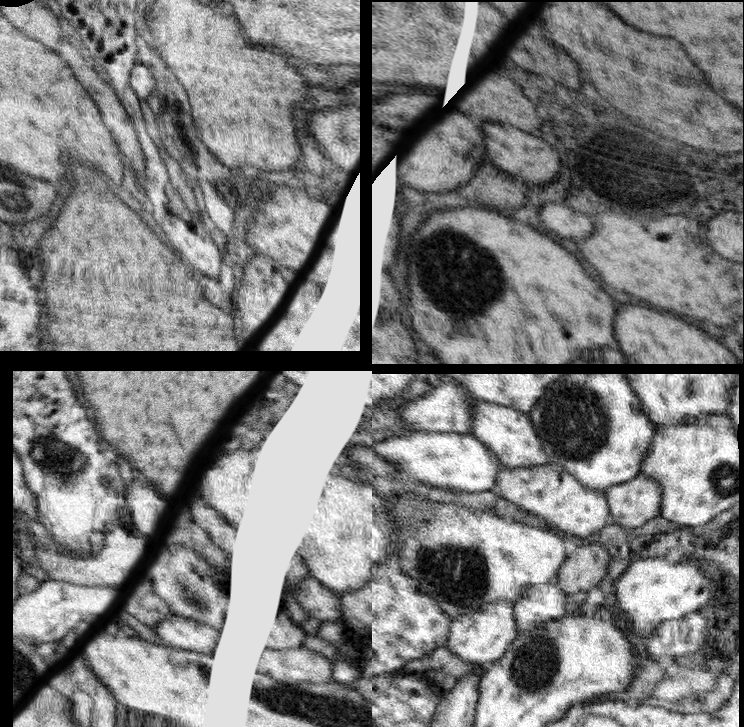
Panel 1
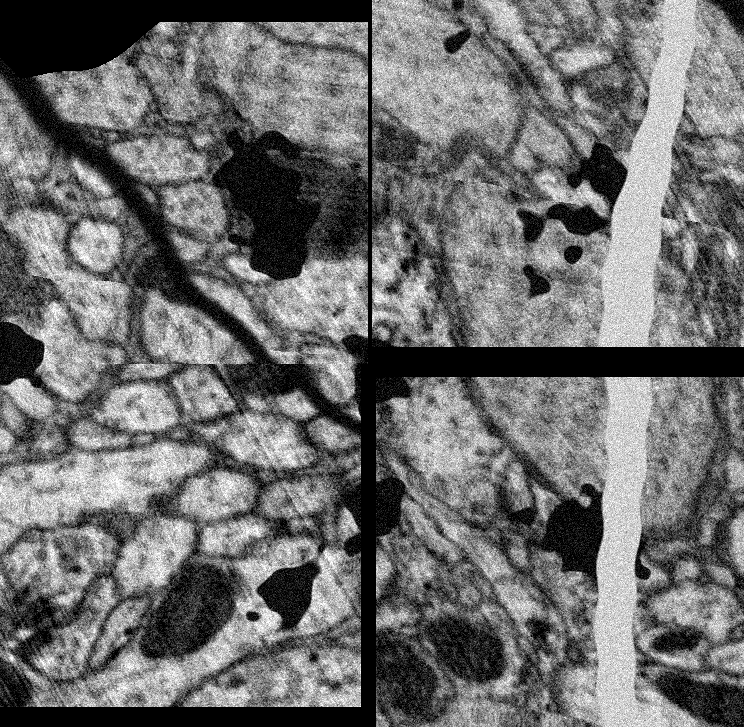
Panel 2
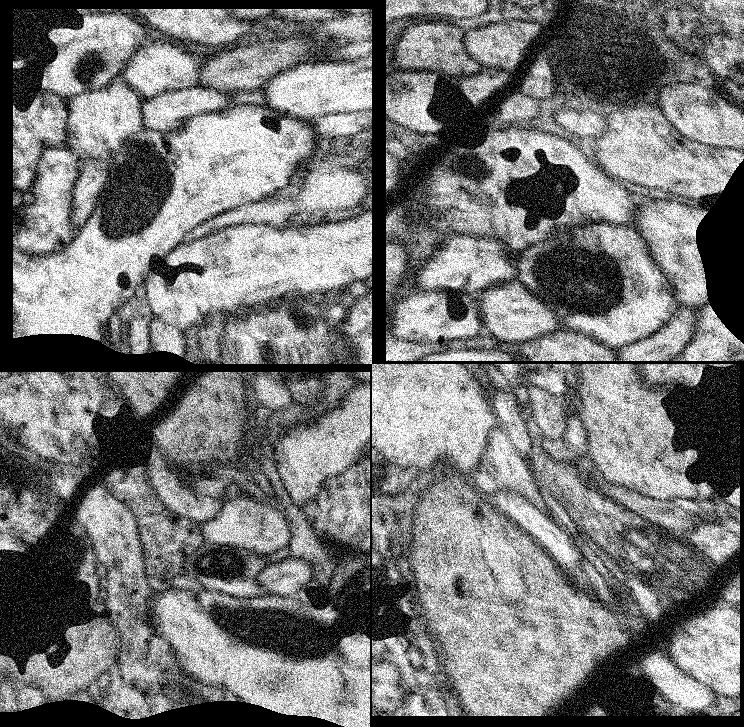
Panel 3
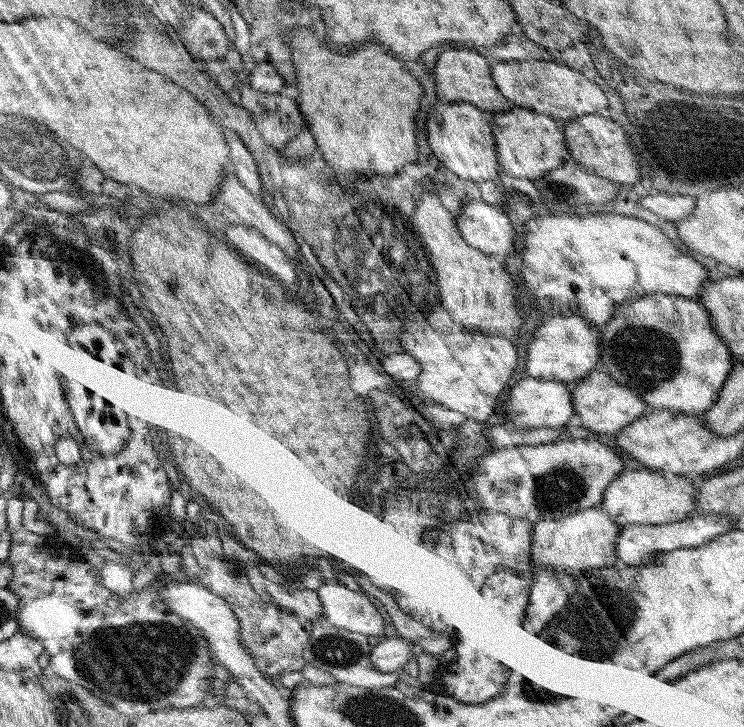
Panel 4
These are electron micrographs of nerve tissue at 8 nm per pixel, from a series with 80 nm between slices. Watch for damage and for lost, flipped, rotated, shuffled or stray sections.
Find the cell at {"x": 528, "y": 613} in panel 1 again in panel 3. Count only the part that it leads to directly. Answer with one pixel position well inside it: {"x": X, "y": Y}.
{"x": 163, "y": 115}

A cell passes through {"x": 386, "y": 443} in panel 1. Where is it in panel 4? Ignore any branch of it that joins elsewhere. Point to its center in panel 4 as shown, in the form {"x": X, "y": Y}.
{"x": 535, "y": 401}

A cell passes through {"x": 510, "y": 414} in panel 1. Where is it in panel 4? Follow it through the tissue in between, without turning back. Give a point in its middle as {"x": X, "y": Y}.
{"x": 601, "y": 404}

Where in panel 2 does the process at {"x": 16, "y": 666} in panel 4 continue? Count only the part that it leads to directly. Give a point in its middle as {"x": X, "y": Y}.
{"x": 399, "y": 611}

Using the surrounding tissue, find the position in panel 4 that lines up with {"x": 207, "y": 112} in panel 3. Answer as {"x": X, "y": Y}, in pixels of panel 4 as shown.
{"x": 683, "y": 545}

